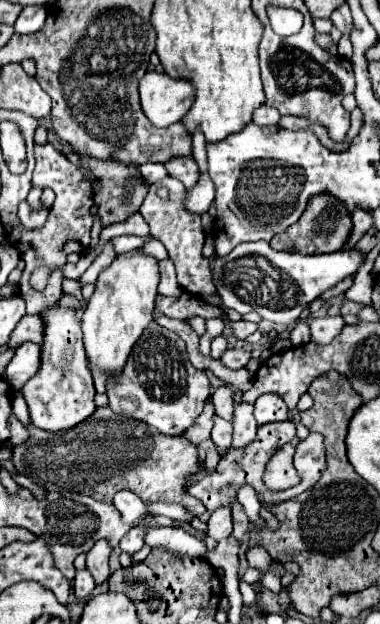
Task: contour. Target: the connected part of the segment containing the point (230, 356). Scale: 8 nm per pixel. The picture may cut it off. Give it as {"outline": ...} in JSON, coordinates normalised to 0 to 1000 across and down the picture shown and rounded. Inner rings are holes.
{"outline":[[[595,559],[595,566],[579,575],[595,588],[647,588],[658,579],[658,563],[642,559]]]}

